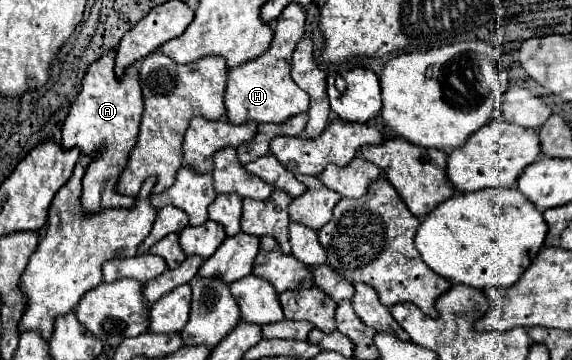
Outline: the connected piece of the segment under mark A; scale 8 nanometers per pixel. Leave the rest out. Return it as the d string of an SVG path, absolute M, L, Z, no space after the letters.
M114 51L98 59L90 65L88 73L82 81L82 91L70 107L70 113L62 125L62 141L60 145L66 149L78 147L84 155L90 155L92 161L86 167L86 175L82 179L82 209L86 215L100 213L104 209L132 209L134 197L118 195L116 181L128 163L128 155L136 145L136 133L140 129L144 103L142 91L138 83L138 69L130 65L120 79L114 75Z

